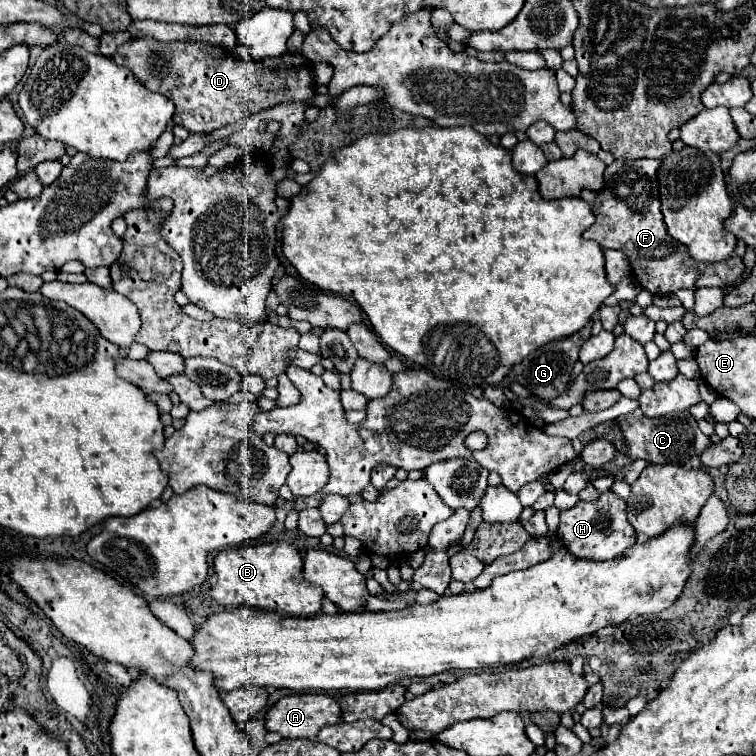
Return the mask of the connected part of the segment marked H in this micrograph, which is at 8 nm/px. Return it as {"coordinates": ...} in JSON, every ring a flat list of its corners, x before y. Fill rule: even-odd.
{"coordinates":[[612,490,604,492,594,502,578,502,574,508,560,514,558,538,574,556,582,560,612,560,622,556,630,546,636,544,636,532,626,518,626,502]]}

